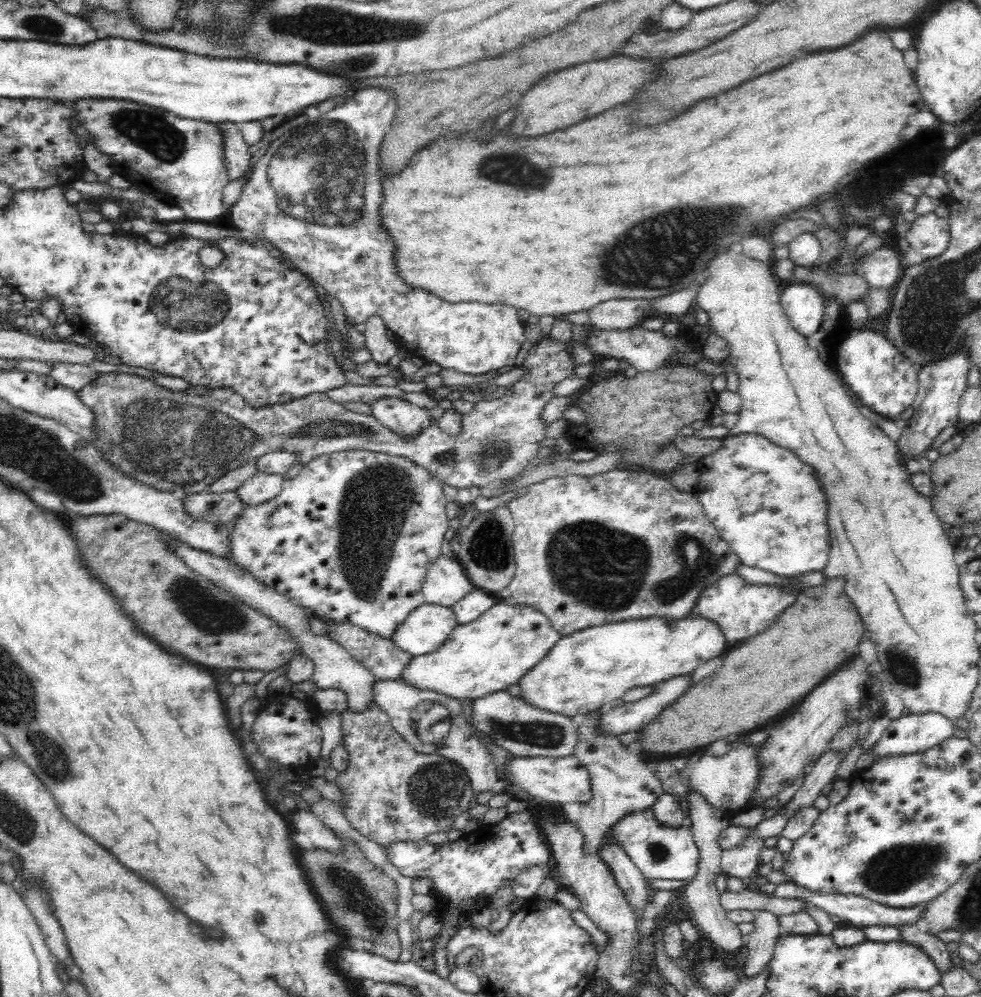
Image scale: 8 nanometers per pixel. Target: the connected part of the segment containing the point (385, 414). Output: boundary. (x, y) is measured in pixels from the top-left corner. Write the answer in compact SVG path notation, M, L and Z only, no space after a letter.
M396 397L368 400L365 404L370 407L370 414L382 424L408 438L418 434L418 430L426 426L430 418L426 409Z

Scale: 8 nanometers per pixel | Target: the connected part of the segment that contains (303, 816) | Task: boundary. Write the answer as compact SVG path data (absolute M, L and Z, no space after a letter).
M297 810L292 816L292 826L296 832L306 834L310 842L318 848L338 852L342 848L342 841L336 837L332 829L326 826L312 811Z

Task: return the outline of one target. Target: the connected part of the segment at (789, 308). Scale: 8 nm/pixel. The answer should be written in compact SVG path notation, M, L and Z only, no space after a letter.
M792 283L780 295L780 304L791 325L805 337L812 336L822 324L826 295L814 285Z

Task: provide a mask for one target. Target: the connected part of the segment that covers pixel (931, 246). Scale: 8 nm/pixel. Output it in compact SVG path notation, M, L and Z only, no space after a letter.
M934 211L916 217L904 233L909 248L925 259L940 256L948 248L950 235L948 220Z

